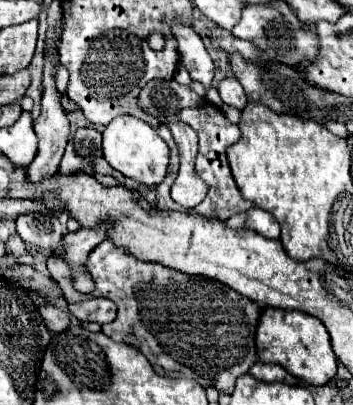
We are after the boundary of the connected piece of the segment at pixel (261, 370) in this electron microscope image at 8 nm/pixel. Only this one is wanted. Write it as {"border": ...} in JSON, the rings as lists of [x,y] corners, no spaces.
{"border":[[[255,362],[249,370],[249,374],[253,374],[255,378],[263,380],[263,382],[291,382],[291,374],[277,366],[277,364],[265,364],[265,362]]]}

